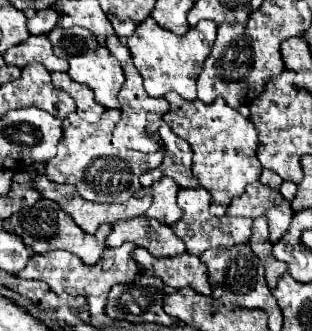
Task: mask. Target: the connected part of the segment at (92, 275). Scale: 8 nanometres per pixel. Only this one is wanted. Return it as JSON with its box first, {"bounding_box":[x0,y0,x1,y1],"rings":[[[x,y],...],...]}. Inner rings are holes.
{"bounding_box":[16,245,140,295],"rings":[[[120,245],[116,249],[106,249],[104,257],[96,263],[96,265],[86,265],[80,257],[68,253],[68,251],[48,251],[42,255],[34,255],[28,265],[16,273],[18,277],[24,279],[40,279],[44,283],[50,285],[50,289],[54,293],[68,293],[68,295],[102,295],[108,293],[116,283],[132,283],[136,279],[136,275],[140,273],[140,267],[136,265],[136,261],[132,259],[132,249],[136,249],[136,245]]]}

